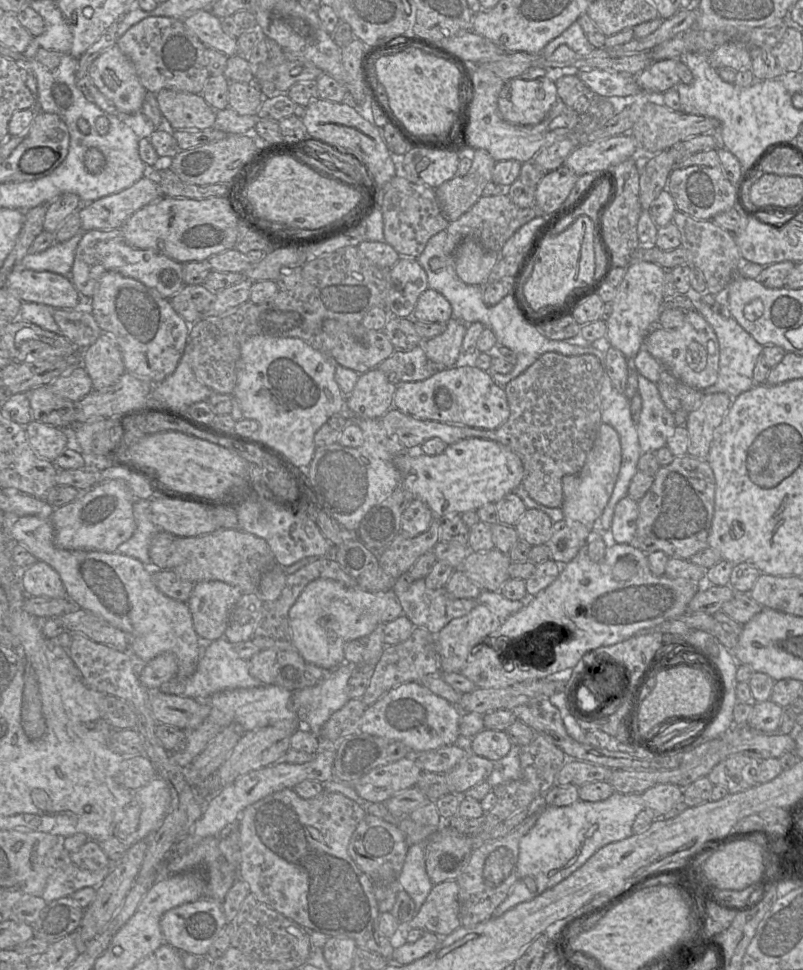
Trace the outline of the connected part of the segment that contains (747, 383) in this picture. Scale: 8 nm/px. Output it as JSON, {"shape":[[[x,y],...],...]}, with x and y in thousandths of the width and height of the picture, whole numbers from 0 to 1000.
{"shape":[[[862,296],[853,303],[859,306],[862,319],[868,321],[889,340],[897,360],[895,385],[893,393],[882,400],[874,402],[875,405],[904,405],[915,410],[923,405],[935,401],[939,397],[938,382],[941,372],[949,365],[950,357],[945,355],[918,331],[909,325],[899,325],[892,319],[874,308],[874,304],[863,300]]]}

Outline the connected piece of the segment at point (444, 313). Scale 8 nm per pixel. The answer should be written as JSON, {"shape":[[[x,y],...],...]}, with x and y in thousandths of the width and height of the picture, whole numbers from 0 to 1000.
{"shape":[[[531,298],[521,307],[513,326],[528,332],[557,333],[564,327],[559,310],[540,298]]]}

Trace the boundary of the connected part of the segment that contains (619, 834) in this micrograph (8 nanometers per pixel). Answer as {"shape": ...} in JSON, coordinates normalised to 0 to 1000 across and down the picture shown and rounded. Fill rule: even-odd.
{"shape":[[[765,816],[751,826],[721,824],[707,831],[681,831],[666,851],[648,866],[644,907],[630,927],[615,938],[614,945],[623,945],[645,932],[660,929],[690,914],[753,871],[788,861],[787,851],[802,834],[800,818],[771,816]]]}

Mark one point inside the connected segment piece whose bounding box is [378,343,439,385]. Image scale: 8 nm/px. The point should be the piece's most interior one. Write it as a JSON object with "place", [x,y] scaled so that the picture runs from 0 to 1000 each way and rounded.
{"place":[513,376]}

